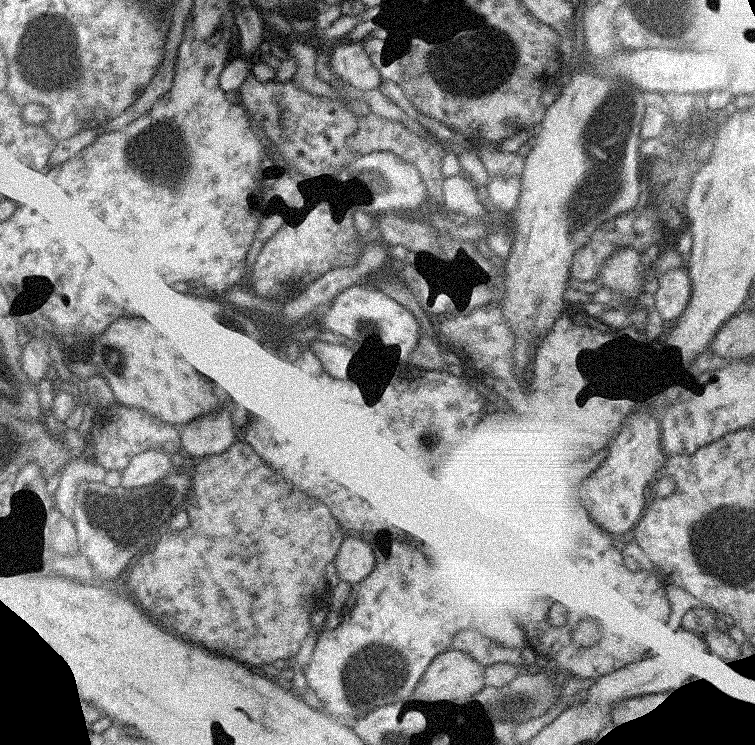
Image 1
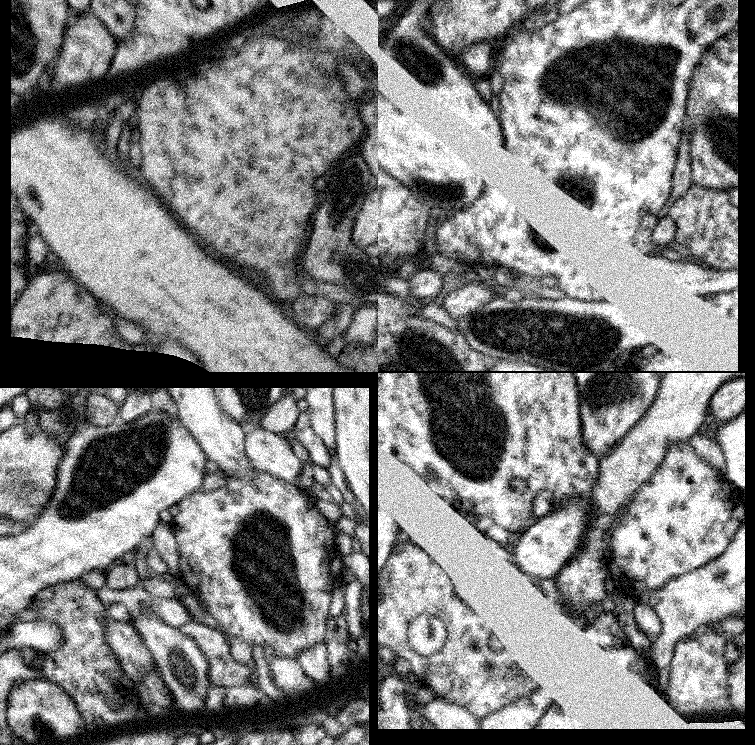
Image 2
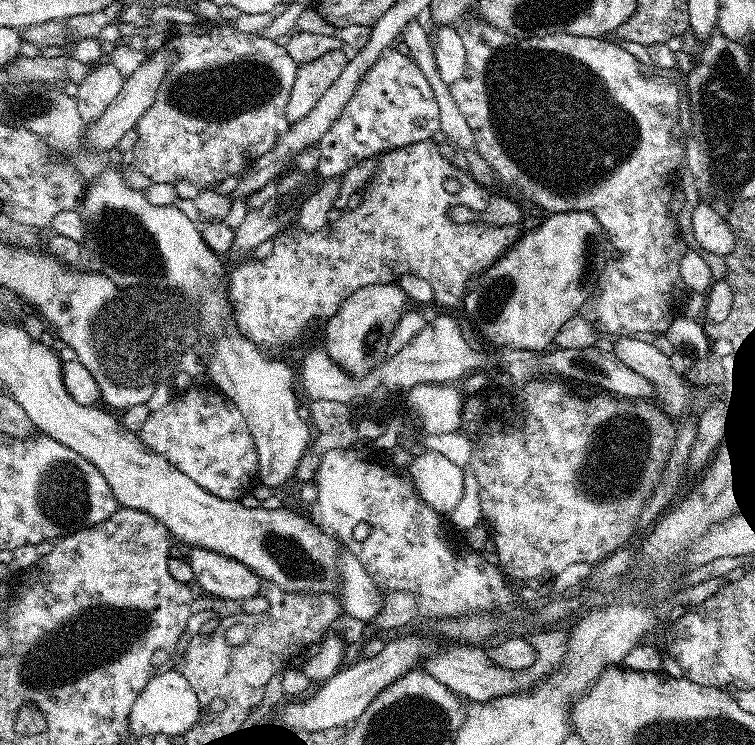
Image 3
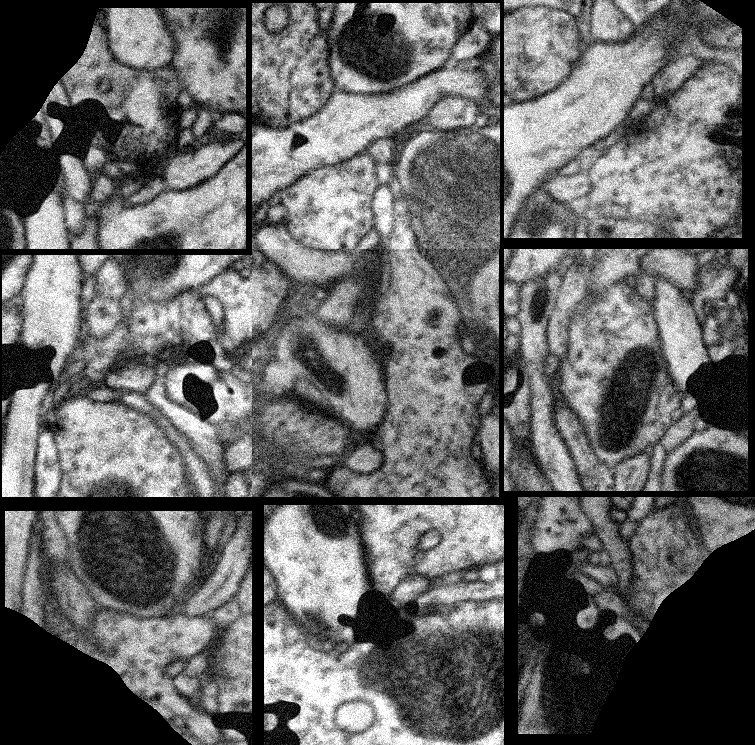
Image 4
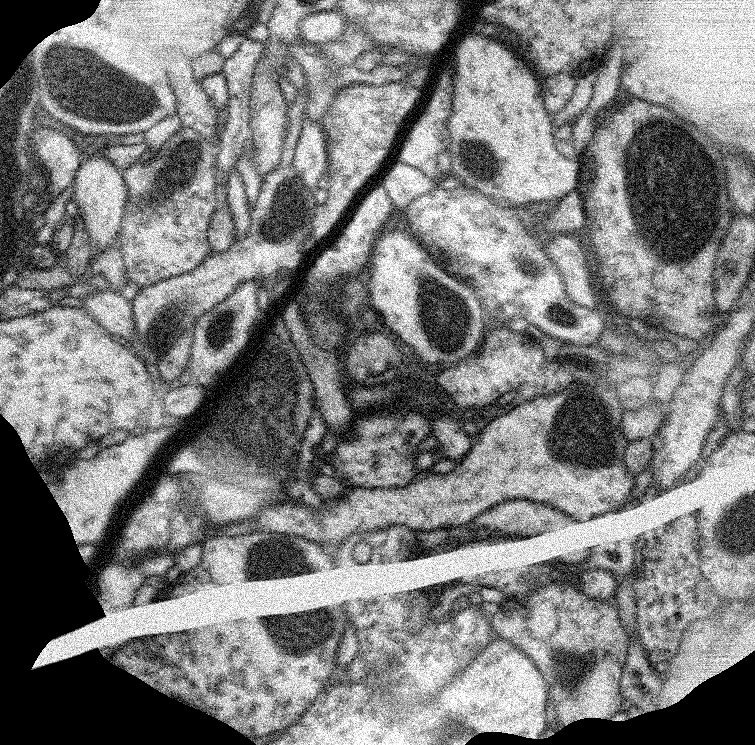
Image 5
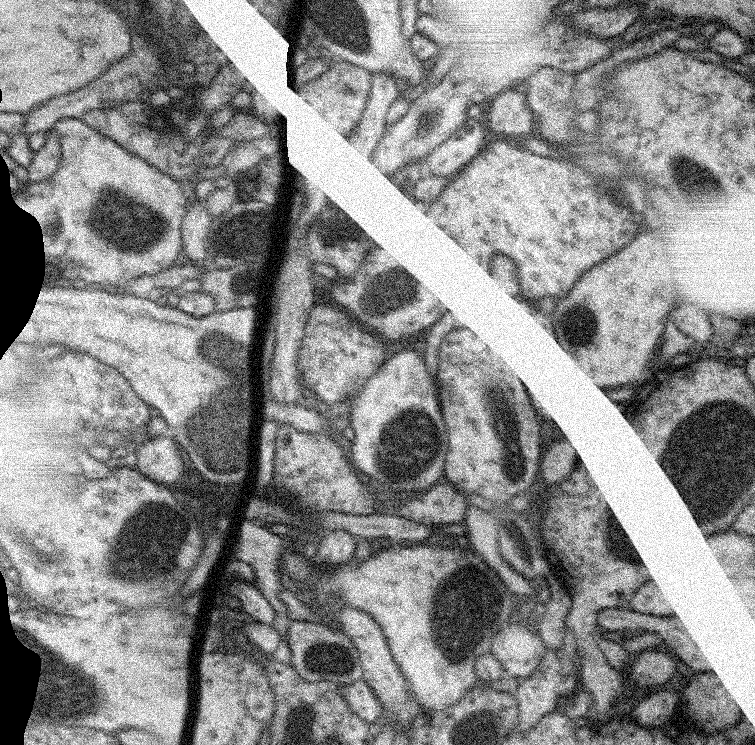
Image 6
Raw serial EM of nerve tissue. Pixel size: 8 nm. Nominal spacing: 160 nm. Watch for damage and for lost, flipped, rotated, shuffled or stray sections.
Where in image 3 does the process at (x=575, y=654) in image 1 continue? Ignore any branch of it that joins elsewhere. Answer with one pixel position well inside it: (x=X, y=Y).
(x=294, y=621)

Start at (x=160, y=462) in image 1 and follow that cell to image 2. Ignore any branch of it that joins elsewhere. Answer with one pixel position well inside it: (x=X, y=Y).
(x=370, y=226)

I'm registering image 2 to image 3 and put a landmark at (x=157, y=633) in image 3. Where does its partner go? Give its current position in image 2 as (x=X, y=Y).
(x=476, y=487)

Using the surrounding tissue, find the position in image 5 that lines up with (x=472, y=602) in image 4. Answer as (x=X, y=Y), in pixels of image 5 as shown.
(x=387, y=57)

